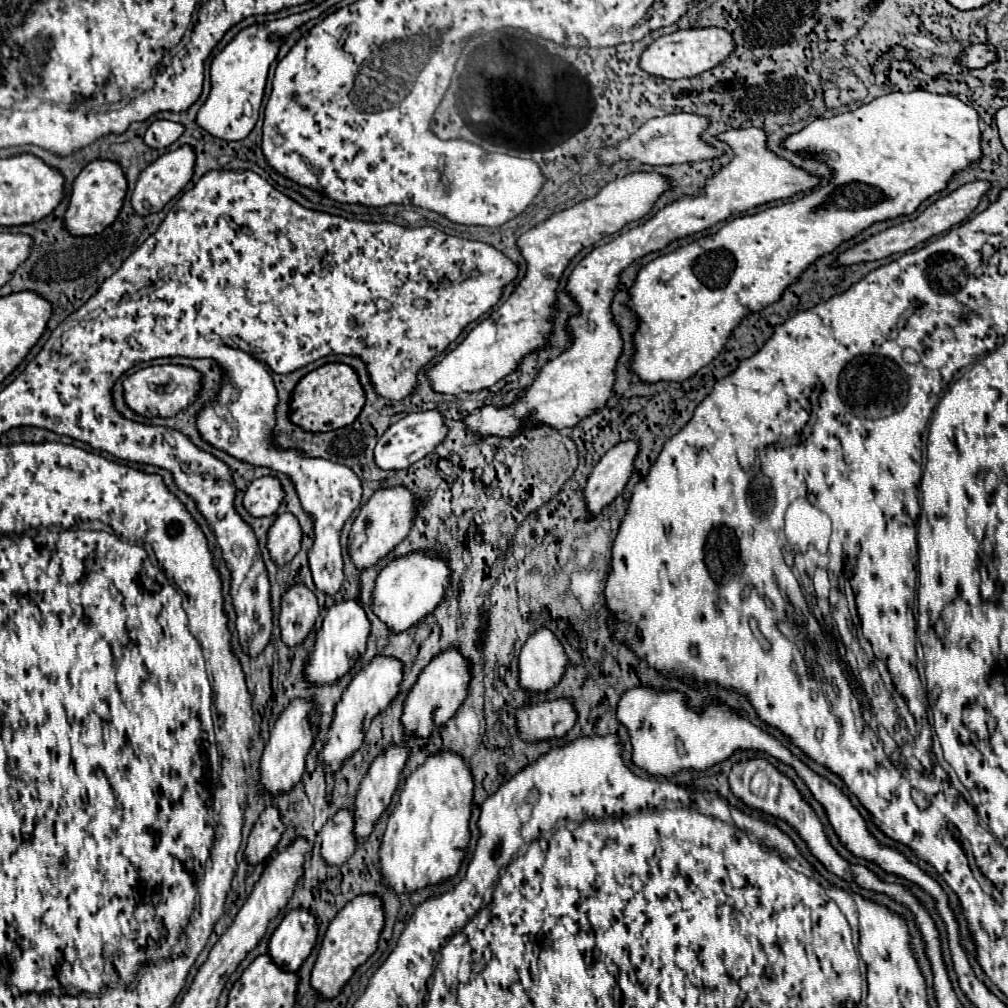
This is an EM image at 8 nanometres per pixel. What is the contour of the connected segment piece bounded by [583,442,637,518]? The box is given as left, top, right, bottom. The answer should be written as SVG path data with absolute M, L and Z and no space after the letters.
M621 442L613 446L593 468L583 488L583 500L589 518L597 516L617 494L623 492L633 472L635 456L637 456L637 444Z

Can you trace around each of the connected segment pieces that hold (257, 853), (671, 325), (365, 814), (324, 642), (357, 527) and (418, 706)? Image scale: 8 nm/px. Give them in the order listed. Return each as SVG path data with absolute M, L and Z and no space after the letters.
M267 808L257 824L253 826L249 840L247 840L247 848L245 848L245 862L251 866L257 866L261 862L265 862L271 852L275 850L277 842L281 840L283 834L283 822L281 816L277 812L277 808Z
M927 90L907 94L891 92L859 106L855 112L817 118L803 130L789 134L781 144L783 148L795 154L833 156L825 158L825 164L833 174L831 182L823 188L813 188L807 198L801 198L799 202L737 216L723 224L715 234L683 244L643 266L629 288L627 302L627 308L639 320L639 328L633 334L635 354L629 362L629 370L639 380L645 380L645 384L655 384L659 380L683 382L691 378L721 352L731 330L743 316L773 304L781 292L815 262L815 258L833 252L841 242L851 240L873 222L913 214L923 200L941 192L955 172L977 162L981 158L979 136L979 116L973 108L951 94L941 96Z
M389 746L383 754L379 754L375 758L375 762L371 764L369 772L365 774L359 790L357 790L357 796L355 796L355 804L353 804L353 818L355 818L355 826L353 826L353 836L355 840L361 844L369 838L369 832L373 832L373 824L379 820L379 816L385 812L385 808L391 804L391 796L393 792L397 790L397 784L399 784L399 774L405 766L405 760L407 760L407 754L409 754L409 748L407 746Z
M355 600L333 604L327 610L327 616L323 618L323 626L317 630L313 652L309 654L309 660L305 662L305 668L303 668L303 680L317 686L335 684L341 676L345 676L353 668L353 664L365 652L369 630L371 630L371 624L365 616L365 610Z
M387 488L387 490L377 490L369 502L359 510L351 534L349 534L349 542L357 542L357 548L351 552L351 560L355 568L371 568L373 564L377 564L383 556L387 556L411 530L413 526L413 518L415 518L415 498L407 488Z
M449 648L447 652L435 656L421 672L417 684L411 688L405 700L405 708L401 714L401 726L405 728L405 734L417 738L431 738L437 730L441 730L463 704L467 696L469 678L469 664L455 648Z

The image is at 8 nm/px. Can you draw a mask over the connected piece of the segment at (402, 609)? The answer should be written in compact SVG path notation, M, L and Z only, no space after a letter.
M415 552L387 564L375 582L373 588L373 614L387 626L389 632L405 632L413 624L421 622L433 608L443 600L445 588L449 582L449 568L445 560L437 560L427 552Z

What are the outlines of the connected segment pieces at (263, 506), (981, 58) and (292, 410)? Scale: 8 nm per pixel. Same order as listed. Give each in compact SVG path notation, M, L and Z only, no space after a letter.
M273 476L259 478L247 486L243 494L243 508L255 518L271 516L277 512L283 496L285 494L277 478Z
M969 44L967 48L963 48L961 56L957 56L957 64L967 68L967 70L979 70L985 68L989 64L995 64L999 60L997 48L993 48L993 44Z
M325 364L299 380L289 400L289 418L305 432L329 432L349 426L365 404L365 392L357 374L345 364Z

